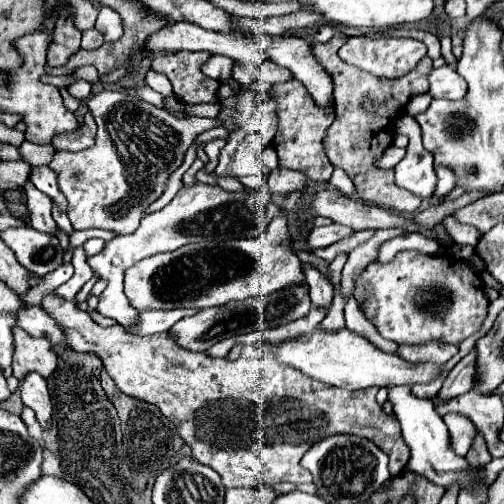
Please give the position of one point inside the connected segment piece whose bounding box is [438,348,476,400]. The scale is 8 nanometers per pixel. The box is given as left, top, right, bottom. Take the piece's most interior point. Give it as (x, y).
(459, 381)

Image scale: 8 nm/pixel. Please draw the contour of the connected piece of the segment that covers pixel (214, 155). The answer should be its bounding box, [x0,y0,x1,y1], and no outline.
[204,138,224,170]

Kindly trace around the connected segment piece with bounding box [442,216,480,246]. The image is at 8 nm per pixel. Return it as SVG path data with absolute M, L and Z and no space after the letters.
M446 216L442 220L442 226L446 228L448 234L452 234L452 238L458 242L458 244L468 244L468 246L476 246L478 240L480 240L480 234L472 228L472 226L466 226L466 224L460 224L456 222L452 216Z

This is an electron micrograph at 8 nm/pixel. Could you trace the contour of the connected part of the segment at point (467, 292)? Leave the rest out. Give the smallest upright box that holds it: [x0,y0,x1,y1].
[352,250,488,344]

